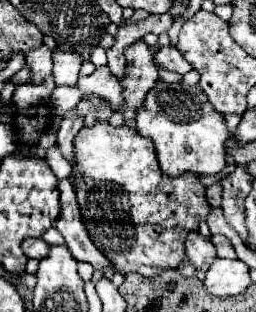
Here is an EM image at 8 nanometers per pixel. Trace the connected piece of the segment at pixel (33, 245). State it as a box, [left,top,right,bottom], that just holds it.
[22,238,50,260]

